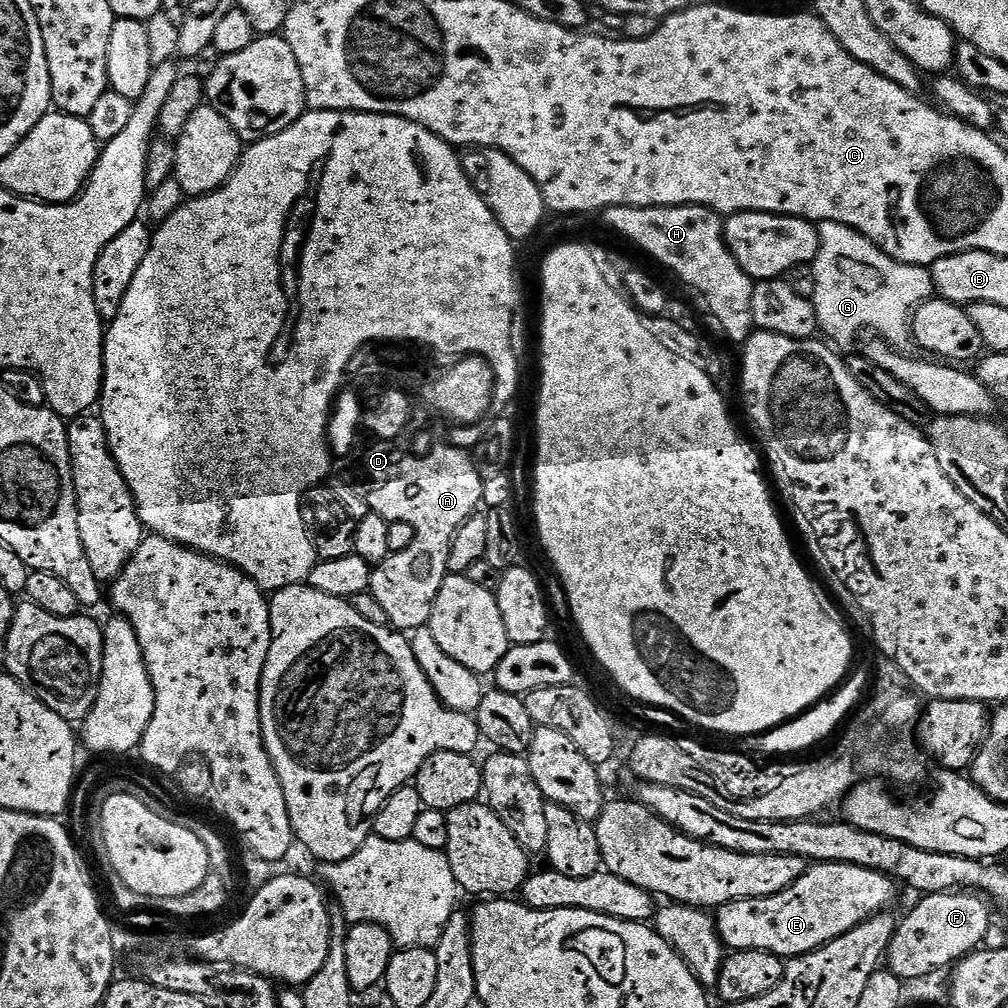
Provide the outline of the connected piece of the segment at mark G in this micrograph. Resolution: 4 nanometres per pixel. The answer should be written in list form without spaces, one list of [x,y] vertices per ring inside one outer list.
[[[823,222],[820,229],[820,249],[812,264],[816,285],[812,304],[816,307],[816,323],[819,331],[837,345],[848,344],[859,332],[869,328],[879,339],[888,341],[897,350],[907,349],[913,343],[913,313],[933,295],[931,271],[919,264],[903,264],[890,258],[877,244],[856,232],[850,226],[838,222]]]

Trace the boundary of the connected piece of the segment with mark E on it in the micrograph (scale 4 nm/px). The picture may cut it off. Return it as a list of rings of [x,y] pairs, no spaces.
[[[816,864],[809,867],[804,876],[798,878],[798,882],[778,894],[754,896],[751,900],[736,900],[733,904],[725,904],[714,916],[716,932],[728,950],[762,950],[773,952],[781,958],[805,956],[807,952],[813,952],[834,938],[854,930],[876,913],[885,911],[889,907],[888,903],[896,896],[895,887],[897,885],[891,876],[883,876],[881,872],[869,868],[849,864]]]

